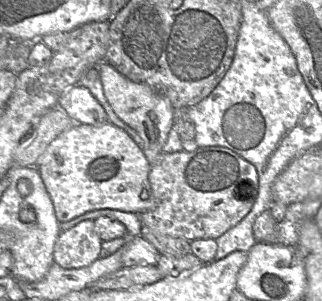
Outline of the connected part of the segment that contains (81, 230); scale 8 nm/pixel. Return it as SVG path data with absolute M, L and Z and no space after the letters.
M83 220L59 233L54 245L53 262L65 269L87 266L99 258L101 243L94 220Z

